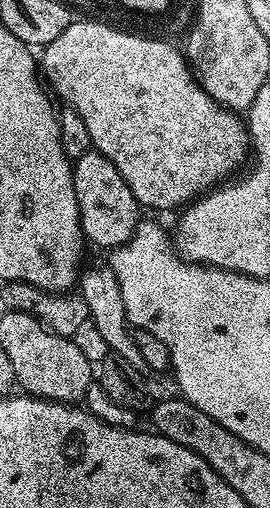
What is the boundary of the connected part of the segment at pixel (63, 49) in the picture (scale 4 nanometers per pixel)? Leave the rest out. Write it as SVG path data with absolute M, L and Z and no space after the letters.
M90 19L83 23L72 21L56 41L41 48L40 71L49 90L55 96L58 94L65 106L80 113L93 150L116 165L143 208L155 207L158 211L185 208L207 191L225 184L237 167L247 166L252 144L243 116L228 107L221 107L198 84L185 54L162 39L129 35Z

